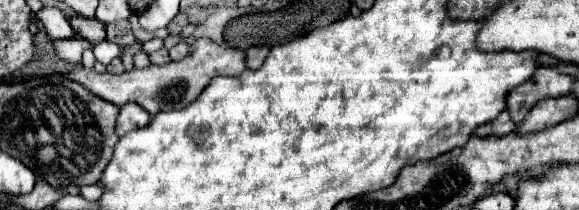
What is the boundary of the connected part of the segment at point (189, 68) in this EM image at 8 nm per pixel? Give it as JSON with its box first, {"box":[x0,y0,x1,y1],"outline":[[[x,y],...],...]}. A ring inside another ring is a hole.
{"box":[64,38,246,116],"outline":[[[198,38],[190,46],[188,56],[178,62],[168,62],[162,66],[150,64],[144,70],[134,68],[132,72],[124,72],[124,74],[108,74],[108,72],[98,74],[84,66],[76,66],[74,70],[64,72],[64,76],[72,82],[82,84],[86,90],[90,90],[92,94],[96,94],[98,98],[102,98],[106,102],[112,102],[116,106],[122,106],[126,102],[136,102],[146,112],[150,112],[150,116],[156,116],[158,112],[182,110],[182,108],[190,106],[202,94],[202,90],[208,86],[208,82],[214,76],[238,76],[244,70],[246,70],[244,50],[232,48],[228,44],[216,44],[210,38]]]}

